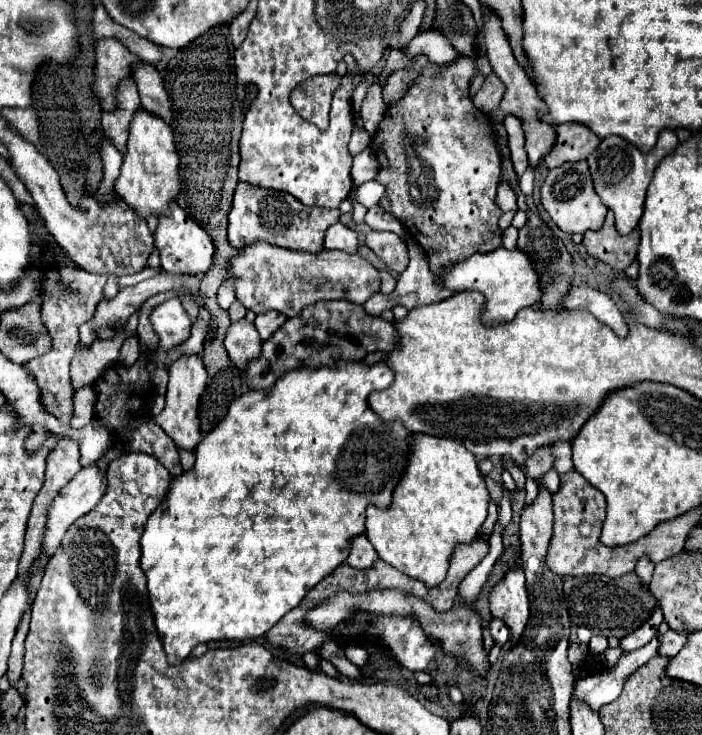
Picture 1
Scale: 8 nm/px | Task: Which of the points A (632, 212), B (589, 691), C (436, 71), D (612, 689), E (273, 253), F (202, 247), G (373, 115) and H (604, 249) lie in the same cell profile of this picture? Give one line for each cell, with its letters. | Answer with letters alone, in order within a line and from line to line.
A
B D
C
E
F
G
H

